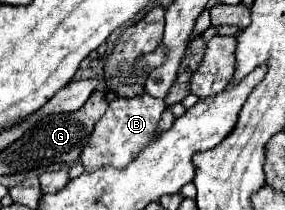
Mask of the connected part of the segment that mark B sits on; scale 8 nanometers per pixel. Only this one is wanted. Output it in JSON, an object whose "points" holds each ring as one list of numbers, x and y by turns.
{"points":[[149,94,111,100,109,110,95,124,93,134,79,158,85,172,95,172,95,168,107,168,107,166,125,168,127,164,131,164,131,160,135,160,135,156,141,152,141,148,151,144,151,140,157,140,157,136,161,134,159,122,165,108,167,104,163,100,157,100]]}

